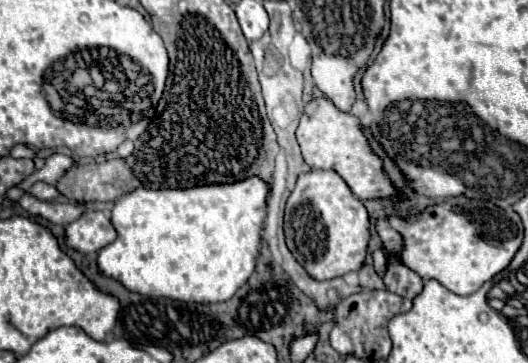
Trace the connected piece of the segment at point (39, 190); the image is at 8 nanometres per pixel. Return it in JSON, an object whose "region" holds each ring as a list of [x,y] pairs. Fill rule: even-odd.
{"region":[[[36,182],[32,188],[30,188],[30,194],[36,196],[38,200],[54,200],[58,196],[58,190],[46,182]]]}

